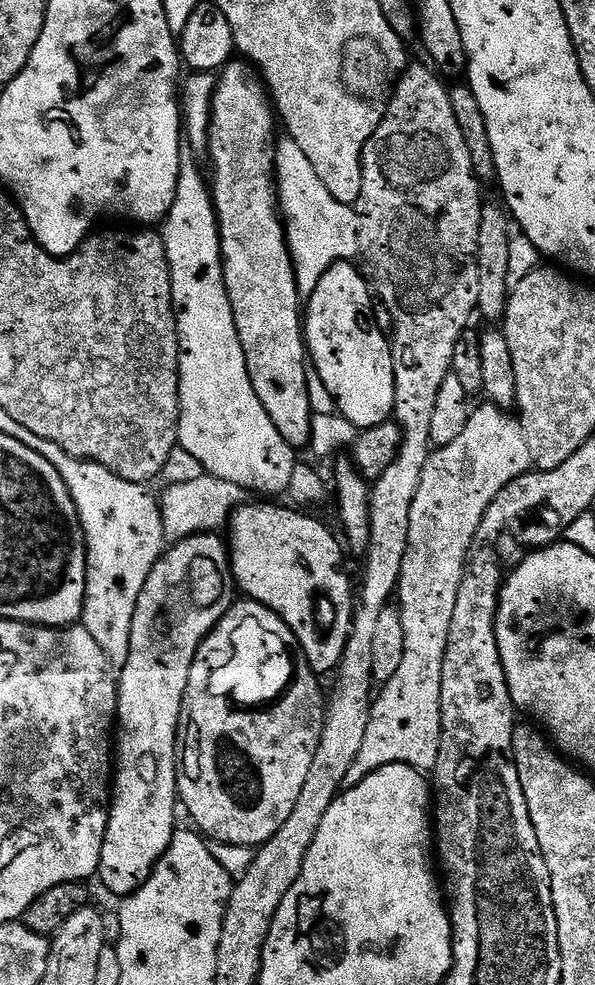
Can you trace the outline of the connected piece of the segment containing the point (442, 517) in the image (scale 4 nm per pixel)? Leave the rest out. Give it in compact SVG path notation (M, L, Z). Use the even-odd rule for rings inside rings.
M484 402L481 408L471 409L466 430L446 446L436 448L422 470L422 482L418 494L410 506L410 534L406 558L402 562L402 574L398 589L399 599L416 600L424 608L424 656L432 663L439 665L444 659L444 647L450 634L450 618L454 618L454 601L458 598L458 586L462 582L464 561L472 545L474 534L484 517L484 509L498 498L498 494L514 478L533 471L530 458L530 446L524 441L524 431L519 419L511 411L499 408L497 404Z

